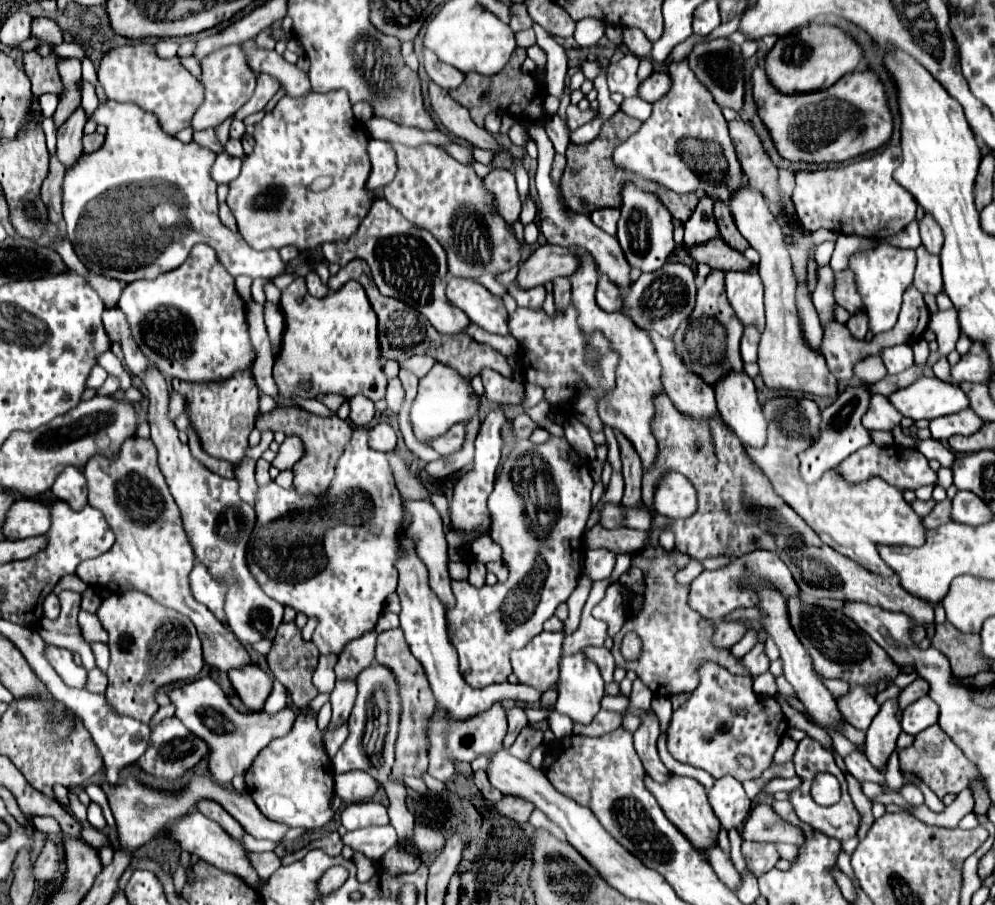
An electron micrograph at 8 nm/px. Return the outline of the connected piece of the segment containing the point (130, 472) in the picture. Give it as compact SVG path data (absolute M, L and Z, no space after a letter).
M131 436L115 452L113 460L111 460L111 456L105 456L105 454L91 456L85 466L85 474L87 474L87 482L89 482L89 504L103 512L103 516L111 524L117 540L115 540L113 548L107 550L103 556L99 556L95 560L85 560L83 564L79 564L77 576L83 582L87 582L89 586L107 588L113 594L127 592L127 590L147 592L159 604L165 604L167 608L175 608L177 612L183 612L185 616L191 618L191 622L195 624L195 628L201 636L205 660L209 664L217 666L219 670L227 672L235 666L247 664L249 652L243 648L243 644L239 644L235 634L231 630L227 630L223 624L219 624L219 620L215 620L215 616L207 610L207 606L199 604L189 590L189 572L193 568L193 550L187 544L187 536L185 536L185 530L183 530L183 524L179 518L179 508L167 488L167 482L165 482L161 470L159 470L157 452L155 452L153 442L139 438L139 436Z

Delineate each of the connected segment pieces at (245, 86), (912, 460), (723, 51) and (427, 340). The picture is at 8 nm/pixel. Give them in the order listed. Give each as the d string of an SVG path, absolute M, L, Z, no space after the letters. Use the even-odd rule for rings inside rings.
M233 44L233 46L217 50L217 52L211 52L209 56L203 58L201 84L205 90L205 98L191 120L193 130L217 128L221 122L225 122L229 116L233 116L251 98L251 94L255 90L255 74L247 68L243 50L237 44Z
M869 444L865 448L859 448L855 454L851 454L847 460L843 460L835 472L849 484L859 484L859 482L867 482L869 478L877 476L883 478L887 484L895 486L897 490L905 492L905 490L919 490L921 486L935 486L937 484L937 472L931 470L927 458L915 450L915 448L903 448L899 444L891 444L891 446L875 446Z
M713 38L705 42L697 42L687 54L689 68L695 72L697 80L711 92L715 104L719 108L733 108L737 114L743 108L743 98L745 98L745 58L741 54L741 46L731 42L729 38Z
M361 258L351 260L335 276L331 276L329 288L339 290L349 280L357 280L365 288L365 292L369 296L369 302L371 302L373 310L379 316L379 348L381 348L381 356L385 360L391 358L391 350L401 350L401 352L405 352L405 356L411 356L411 354L427 354L427 356L435 358L437 362L455 368L465 380L473 380L485 368L485 364L505 362L505 358L499 352L495 352L491 346L479 344L479 342L475 342L467 334L465 336L443 336L431 324L421 324L419 326L419 314L415 310L409 314L409 306L405 306L403 302L381 296L379 290L375 288L375 282L371 280L371 276L367 272L369 272L369 268L367 268L367 264Z

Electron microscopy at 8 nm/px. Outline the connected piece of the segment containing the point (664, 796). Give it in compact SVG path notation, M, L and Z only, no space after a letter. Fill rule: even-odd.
M673 774L667 782L659 784L659 782L653 782L651 776L645 776L645 786L657 798L657 802L663 808L665 816L691 840L691 844L695 844L695 848L705 852L707 844L715 844L717 832L719 832L719 820L713 814L713 808L707 800L705 788L697 780Z

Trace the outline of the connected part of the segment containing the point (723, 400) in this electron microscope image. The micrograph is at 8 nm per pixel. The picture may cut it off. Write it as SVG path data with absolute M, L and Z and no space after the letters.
M731 372L731 376L725 376L717 386L717 408L721 420L727 424L727 428L739 438L743 446L753 446L753 448L763 448L767 444L767 420L763 416L763 408L759 404L755 384L745 372Z

